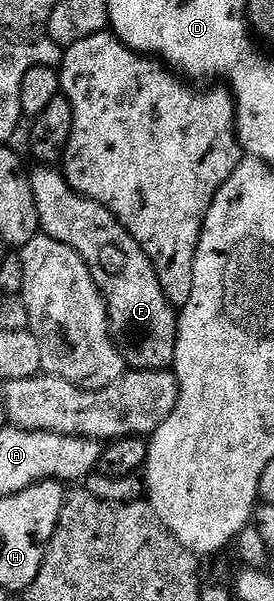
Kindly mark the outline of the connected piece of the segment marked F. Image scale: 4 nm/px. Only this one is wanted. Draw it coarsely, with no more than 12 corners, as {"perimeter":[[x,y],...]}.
{"perimeter":[[31,170],[41,234],[106,298],[134,371],[173,368],[178,315],[150,258],[61,170]]}

